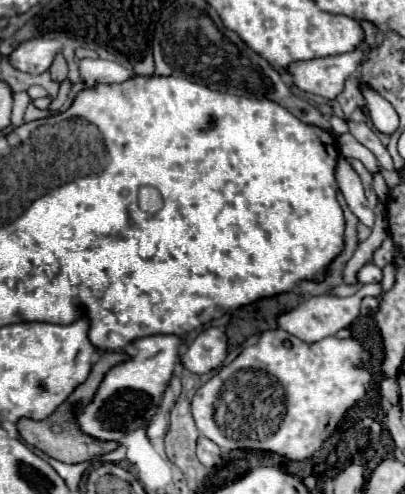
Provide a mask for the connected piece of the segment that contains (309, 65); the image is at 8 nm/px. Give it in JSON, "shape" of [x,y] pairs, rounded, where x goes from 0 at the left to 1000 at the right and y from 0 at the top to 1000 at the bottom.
{"shape":[[[899,93],[864,109],[805,113],[785,121],[736,121],[706,142],[721,154],[721,170],[751,186],[785,190],[795,198],[830,198],[849,182],[849,166],[904,121],[909,101]]]}

